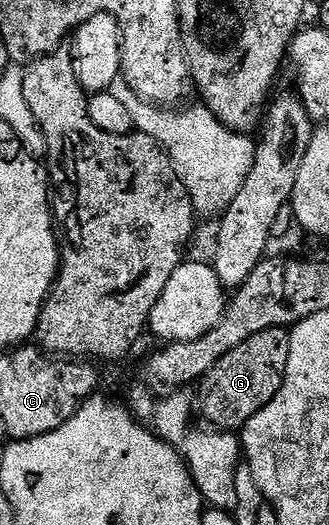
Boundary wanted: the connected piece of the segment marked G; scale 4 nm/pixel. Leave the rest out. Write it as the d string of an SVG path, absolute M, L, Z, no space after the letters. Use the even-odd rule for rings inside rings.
M268 328L247 338L247 342L235 346L229 354L223 354L223 358L219 358L219 362L215 362L215 366L211 366L211 370L207 370L207 374L201 377L196 385L196 388L198 387L197 394L195 393L196 415L200 418L202 416L205 420L201 420L215 429L240 430L244 428L245 423L256 412L263 410L263 406L267 406L267 402L271 402L271 398L279 394L285 381L288 357L289 332L284 328Z

